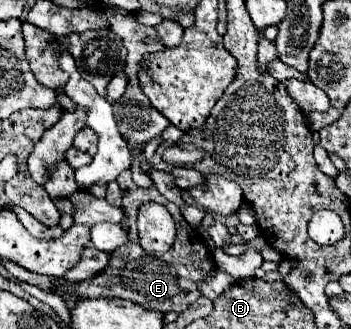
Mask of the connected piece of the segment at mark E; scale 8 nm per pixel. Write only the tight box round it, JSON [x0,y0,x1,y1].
[52,169,214,313]

